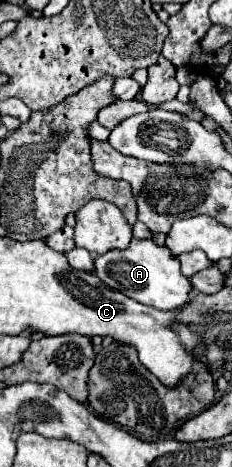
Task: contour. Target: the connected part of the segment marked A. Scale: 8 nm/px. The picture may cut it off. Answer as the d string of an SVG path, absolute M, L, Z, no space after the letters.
M132 238L130 246L124 250L108 250L94 258L94 272L96 276L108 284L110 288L138 300L142 304L150 304L160 310L174 310L188 302L190 282L180 272L180 264L166 246L158 246L154 240L140 240Z

